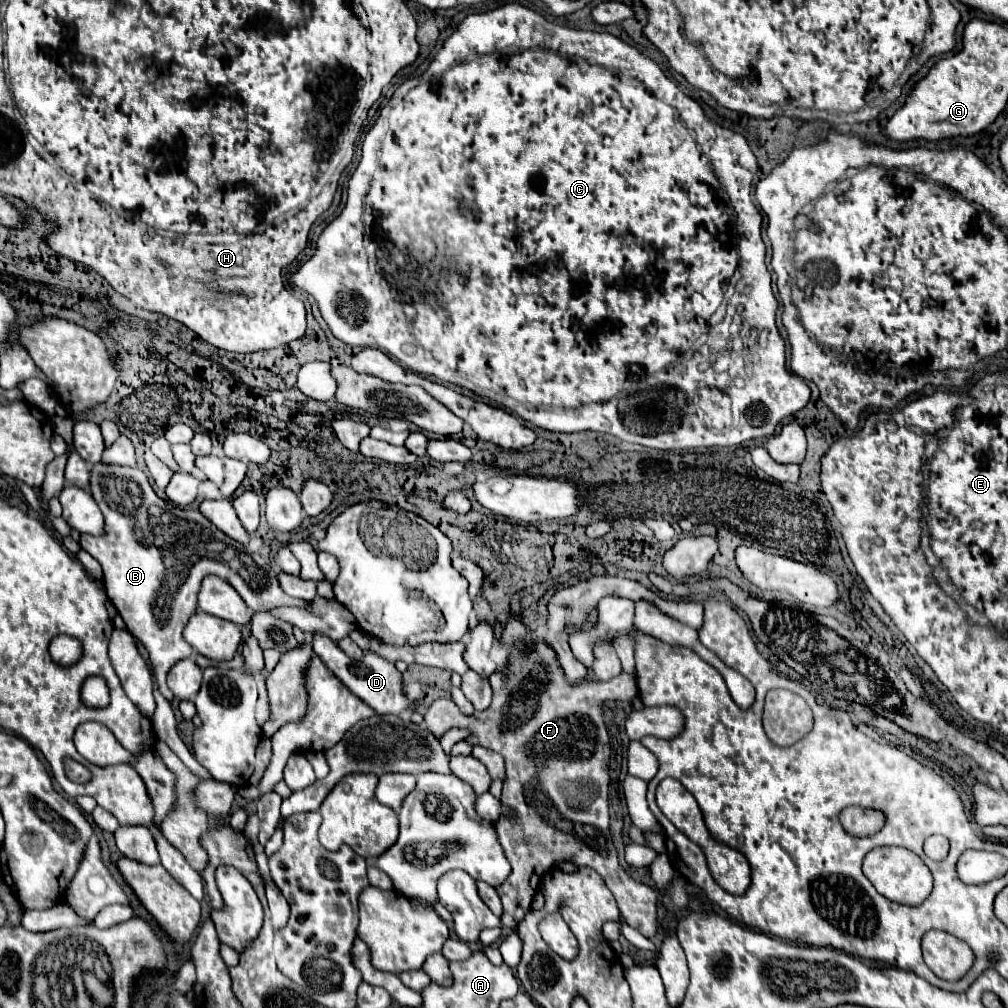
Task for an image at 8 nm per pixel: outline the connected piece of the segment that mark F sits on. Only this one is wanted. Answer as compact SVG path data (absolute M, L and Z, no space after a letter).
M511 619L503 631L503 643L511 645L509 655L509 673L503 675L495 671L489 679L493 685L493 703L485 711L477 711L471 717L463 715L459 707L451 699L437 699L429 707L425 715L427 729L441 737L451 727L469 727L473 735L467 739L471 745L483 745L503 755L507 763L507 779L503 783L503 795L501 801L513 807L515 817L513 819L501 819L495 823L499 841L505 849L505 855L513 867L511 875L503 885L497 887L497 893L503 901L503 917L501 923L507 929L517 929L517 925L523 921L527 911L531 909L533 895L537 893L537 887L541 883L541 877L553 869L553 865L559 859L575 861L577 865L585 865L595 869L605 885L611 889L613 897L617 899L619 911L623 921L637 929L645 937L653 937L657 933L657 901L661 898L661 892L668 888L674 876L679 874L673 869L668 855L660 854L655 861L654 868L660 870L658 887L643 885L631 875L625 873L625 869L617 861L617 851L613 847L613 839L609 835L609 735L603 723L603 701L615 699L615 701L633 701L639 693L635 685L635 677L629 673L621 673L609 681L591 681L591 683L579 683L571 685L563 673L561 667L557 667L557 655L547 643L525 643L523 637L527 633L527 627L519 619Z

